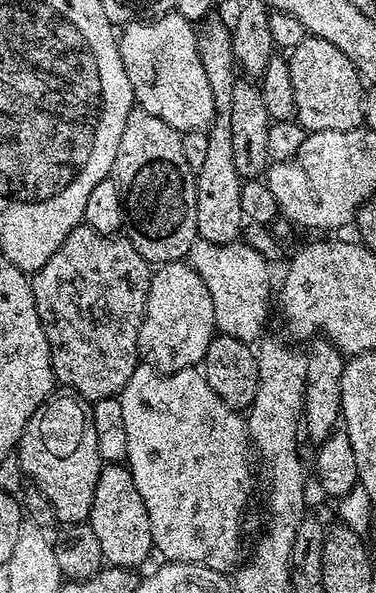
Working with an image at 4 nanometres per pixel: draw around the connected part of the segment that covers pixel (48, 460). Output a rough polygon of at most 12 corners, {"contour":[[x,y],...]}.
{"contour":[[55,395],[18,439],[63,525],[89,521],[104,461],[92,407]]}

